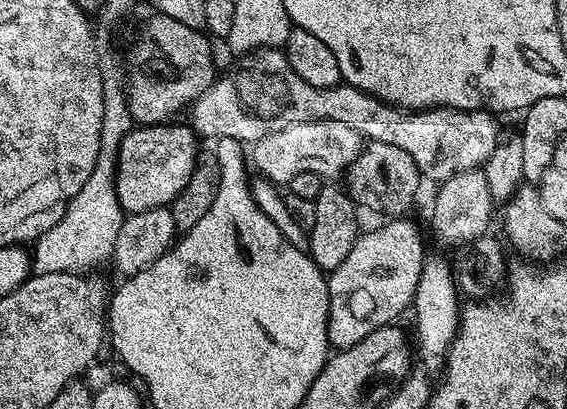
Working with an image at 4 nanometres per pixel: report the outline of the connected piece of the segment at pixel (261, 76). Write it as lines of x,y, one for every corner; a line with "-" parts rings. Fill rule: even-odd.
281,48
254,49
250,53
241,54
214,82
197,97
189,106
189,124
199,138
217,139
231,137
243,143
253,143
264,139
272,131
280,131
292,123
308,123
309,121
335,121
344,123
344,127
352,127
366,141
392,143
392,147
401,147
408,151
421,171
423,178
434,180
434,183
446,181
454,173
463,173
469,169
485,166
486,160
500,140
498,133
499,118
485,109
420,109
403,111
396,105
389,105
373,93
365,93
356,87
339,83
330,89
312,87
312,83
304,83
296,71
292,71
292,63
288,63
285,52

